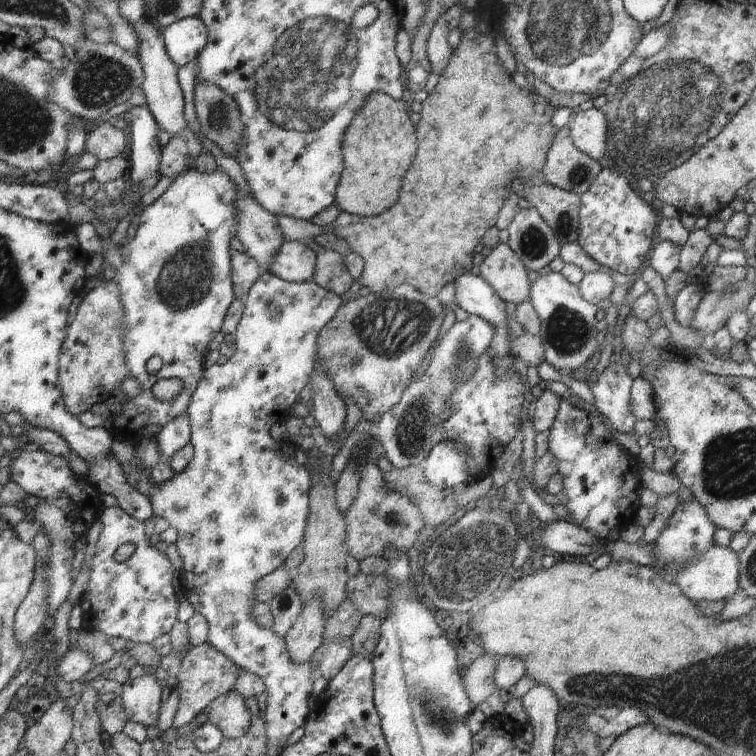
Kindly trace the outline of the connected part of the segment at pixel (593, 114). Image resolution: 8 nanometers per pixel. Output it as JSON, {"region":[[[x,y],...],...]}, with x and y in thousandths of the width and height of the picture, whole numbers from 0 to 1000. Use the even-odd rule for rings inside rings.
{"region":[[[782,142],[754,152],[750,169],[757,188],[779,209],[792,212],[803,197],[804,161],[798,144]]]}

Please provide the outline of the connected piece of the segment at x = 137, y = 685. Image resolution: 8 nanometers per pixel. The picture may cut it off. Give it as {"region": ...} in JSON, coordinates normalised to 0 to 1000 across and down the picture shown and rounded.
{"region":[[[205,893],[169,897],[163,905],[161,918],[171,954],[189,960],[208,960],[213,937],[213,910]]]}

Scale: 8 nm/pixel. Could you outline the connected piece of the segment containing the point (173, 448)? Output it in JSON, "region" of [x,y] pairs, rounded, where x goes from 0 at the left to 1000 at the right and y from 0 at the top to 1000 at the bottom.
{"region":[[[234,550],[216,566],[208,579],[216,606],[224,610],[237,595],[254,587],[254,563],[250,550]]]}

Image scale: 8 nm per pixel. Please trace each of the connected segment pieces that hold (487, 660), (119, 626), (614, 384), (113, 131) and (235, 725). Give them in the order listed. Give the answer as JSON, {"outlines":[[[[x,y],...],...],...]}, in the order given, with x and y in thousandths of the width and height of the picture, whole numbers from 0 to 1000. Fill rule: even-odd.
{"outlines":[[[[638,865],[615,888],[612,893],[615,910],[627,935],[634,935],[657,915],[669,919],[669,915],[657,907],[655,898],[657,878],[660,878],[661,872],[657,865]]],[[[157,668],[139,672],[131,687],[135,692],[135,702],[126,725],[119,769],[106,796],[112,810],[110,828],[118,833],[132,833],[144,843],[164,844],[177,851],[202,852],[212,841],[224,839],[235,821],[238,796],[229,780],[231,751],[224,743],[221,734],[202,722],[202,712],[197,710],[197,701],[192,701],[192,689],[179,685]],[[167,720],[179,721],[179,733],[171,739],[159,735]]],[[[819,478],[804,481],[795,495],[790,497],[790,505],[779,508],[784,522],[784,537],[795,549],[800,549],[816,571],[837,574],[837,560],[841,553],[832,542],[832,516],[836,501],[829,496],[827,481]]],[[[147,160],[130,161],[118,173],[114,185],[114,201],[119,201],[131,213],[155,209],[168,198],[168,180],[163,172],[152,169]]],[[[313,913],[290,921],[269,942],[275,955],[283,956],[299,976],[319,976],[333,959],[333,944]]]]}

